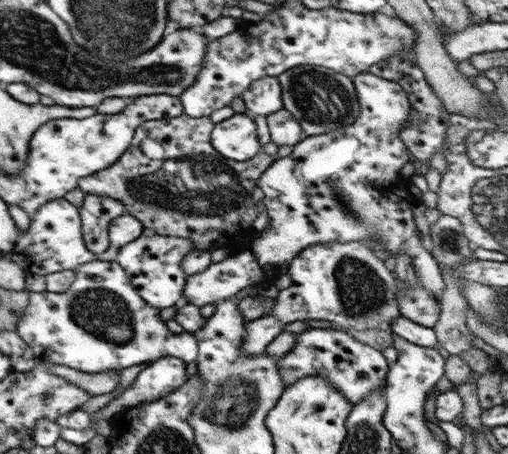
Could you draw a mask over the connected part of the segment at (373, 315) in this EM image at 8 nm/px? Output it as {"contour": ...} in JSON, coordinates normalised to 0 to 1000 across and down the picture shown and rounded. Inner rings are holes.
{"contour":[[[636,533],[616,537],[594,555],[569,581],[567,604],[573,608],[573,628],[551,639],[541,656],[535,687],[530,696],[516,696],[482,714],[484,740],[472,773],[484,782],[512,782],[543,747],[559,722],[561,714],[594,705],[638,705],[654,709],[669,722],[691,727],[736,727],[748,722],[752,729],[768,731],[770,709],[789,694],[781,672],[781,648],[785,626],[778,601],[760,590],[756,575],[740,566],[738,555],[713,533]]]}

